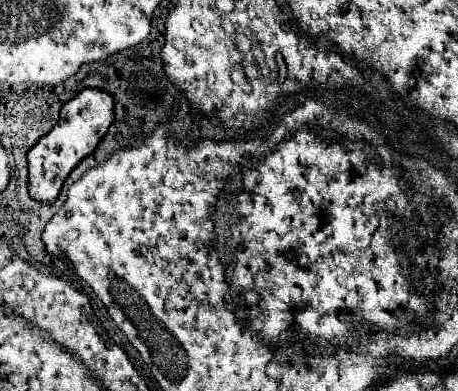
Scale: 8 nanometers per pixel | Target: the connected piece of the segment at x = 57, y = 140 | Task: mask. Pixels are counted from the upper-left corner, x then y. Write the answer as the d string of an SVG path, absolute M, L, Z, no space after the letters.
M85 89L77 97L67 101L61 109L59 123L45 137L41 137L27 153L29 195L45 203L55 201L67 175L75 169L79 161L83 161L87 155L95 151L97 143L107 133L111 121L113 121L113 97L109 97L109 93L97 89Z

